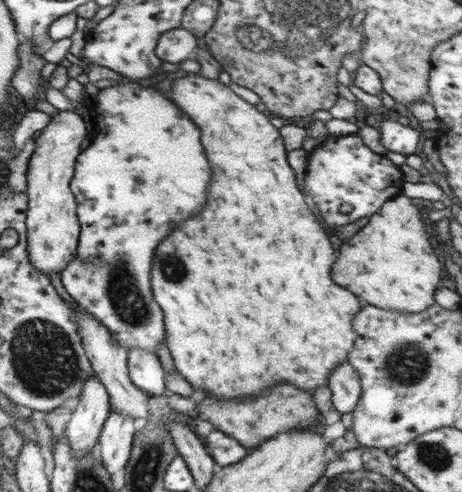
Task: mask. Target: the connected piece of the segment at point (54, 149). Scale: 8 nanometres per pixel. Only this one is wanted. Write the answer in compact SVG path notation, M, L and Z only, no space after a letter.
M58 111L51 115L51 121L43 128L43 133L35 140L33 155L29 158L27 189L29 207L25 223L27 224L27 249L30 262L36 270L50 276L52 272L62 272L73 261L77 253L81 226L77 217L77 202L69 182L75 172L77 156L81 153L80 144L86 136L86 124L75 111Z

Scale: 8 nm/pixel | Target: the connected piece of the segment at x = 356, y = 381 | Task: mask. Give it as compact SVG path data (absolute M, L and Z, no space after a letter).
M348 361L334 368L330 376L327 388L332 392L334 409L342 414L353 412L358 406L358 400L362 396L362 386L359 375Z

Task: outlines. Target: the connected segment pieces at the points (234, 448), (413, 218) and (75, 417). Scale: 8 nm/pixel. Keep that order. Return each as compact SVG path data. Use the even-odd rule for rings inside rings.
M219 431L206 434L206 446L214 462L227 467L241 461L249 449L240 445L234 438Z
M404 193L388 200L380 210L368 220L368 224L358 231L354 238L350 237L348 248L340 250L336 264L332 266L332 278L340 286L348 288L352 294L360 296L368 304L381 309L394 309L407 313L419 313L435 303L435 292L442 278L444 266L434 252L434 246L428 238L426 223L420 215L420 209L413 200Z
M95 375L88 378L79 396L78 407L72 411L65 430L66 440L75 459L81 459L81 456L90 452L98 443L100 432L110 413L111 406L106 388Z

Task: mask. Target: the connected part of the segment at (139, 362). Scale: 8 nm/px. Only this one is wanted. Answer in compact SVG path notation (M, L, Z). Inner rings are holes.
M134 347L128 350L127 368L130 381L150 396L165 396L166 373L156 353Z

